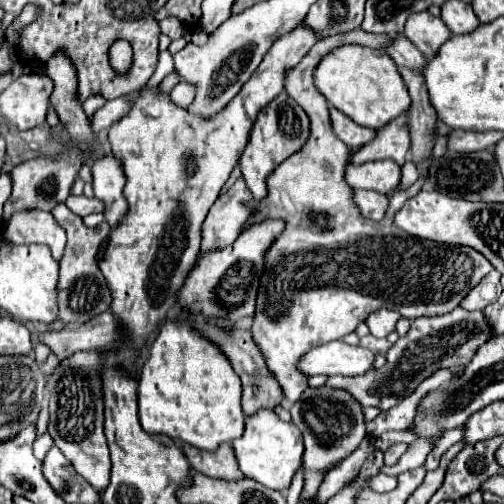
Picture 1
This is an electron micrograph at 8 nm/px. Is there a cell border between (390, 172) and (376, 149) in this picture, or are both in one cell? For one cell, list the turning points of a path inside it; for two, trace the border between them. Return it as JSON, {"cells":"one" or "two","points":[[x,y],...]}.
{"cells":"two","points":[[350,163],[359,165],[370,161],[391,159],[392,161],[396,161],[396,163],[398,163],[398,165],[401,166]]}

